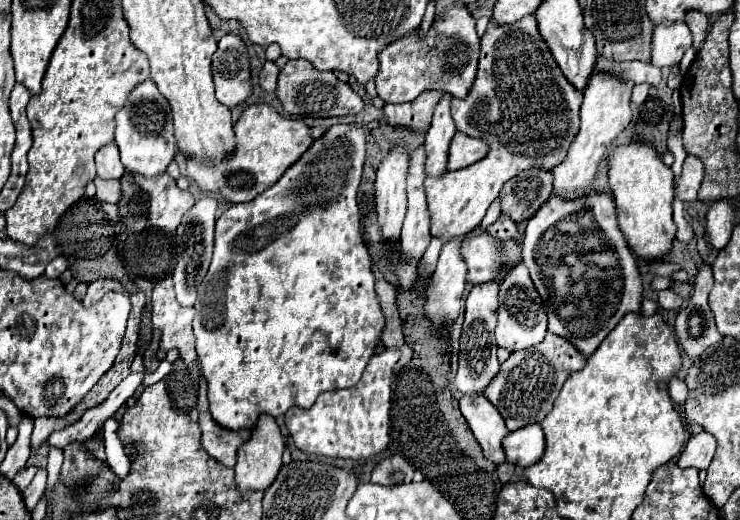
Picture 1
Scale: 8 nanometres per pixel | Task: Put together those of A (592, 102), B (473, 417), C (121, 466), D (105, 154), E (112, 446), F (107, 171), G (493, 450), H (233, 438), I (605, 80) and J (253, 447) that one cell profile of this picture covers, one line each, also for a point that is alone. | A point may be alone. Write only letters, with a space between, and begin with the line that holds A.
A I
B G
C E
D F
H
J

